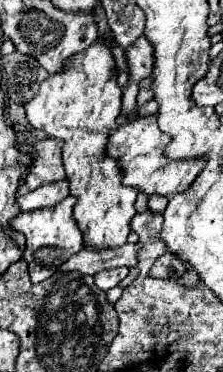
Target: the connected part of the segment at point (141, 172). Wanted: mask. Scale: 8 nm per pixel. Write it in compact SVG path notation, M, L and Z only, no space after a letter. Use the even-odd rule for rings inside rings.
M156 115L150 117L134 117L130 121L124 121L114 135L110 133L108 143L106 143L106 155L118 159L120 171L122 171L122 183L138 189L144 195L164 195L164 197L174 197L178 193L184 193L192 181L196 179L198 171L202 171L204 161L172 161L164 157L164 147L170 141L166 133L158 131L156 125Z

